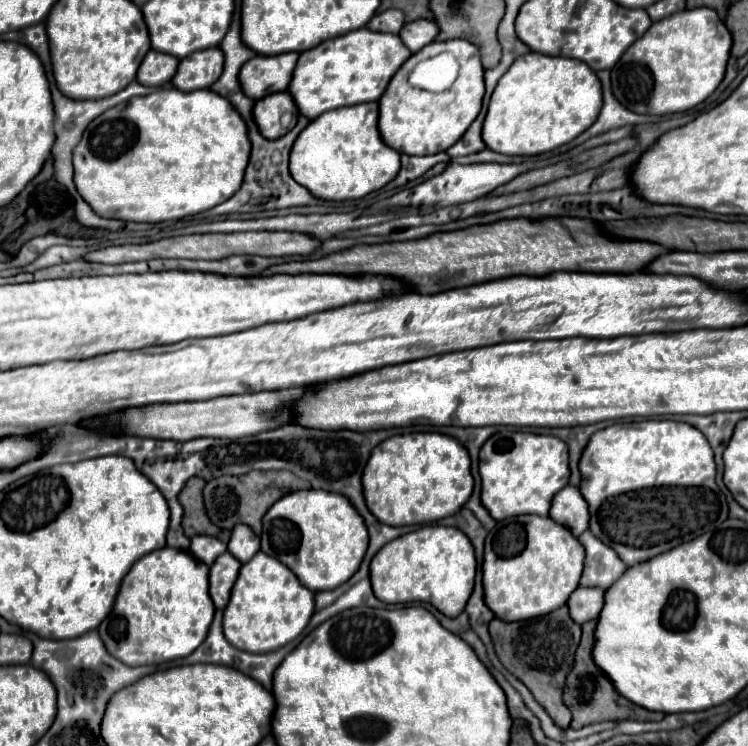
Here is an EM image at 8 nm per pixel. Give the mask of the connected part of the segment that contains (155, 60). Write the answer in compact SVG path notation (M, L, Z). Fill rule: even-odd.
M150 50L138 68L136 80L144 86L162 86L172 80L180 60L172 54Z

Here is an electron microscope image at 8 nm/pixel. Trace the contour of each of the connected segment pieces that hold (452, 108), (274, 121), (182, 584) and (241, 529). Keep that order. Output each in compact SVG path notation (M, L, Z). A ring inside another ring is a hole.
M446 40L446 42L432 42L420 52L412 54L396 72L392 78L392 84L388 84L384 96L380 98L380 132L384 142L394 148L400 154L414 154L414 156L430 156L436 152L448 150L452 144L464 136L464 132L470 128L470 124L478 118L482 110L486 88L484 88L484 68L480 62L480 54L474 44L468 40ZM452 52L460 64L458 78L450 88L444 92L426 92L412 88L408 84L408 76L414 70L416 62L442 54Z
M288 90L274 92L274 94L268 94L260 100L256 100L256 104L254 104L256 124L258 124L260 132L264 132L264 136L268 136L268 140L276 140L288 132L288 128L284 128L280 122L284 112L292 112L294 116L298 116L298 108Z
M168 546L142 556L124 576L112 612L98 626L100 638L104 640L108 652L128 666L144 666L190 656L206 640L214 618L214 604L208 596L208 572L208 566L196 560L190 552Z
M236 524L228 542L228 552L234 554L242 564L248 562L260 550L260 538L246 524Z

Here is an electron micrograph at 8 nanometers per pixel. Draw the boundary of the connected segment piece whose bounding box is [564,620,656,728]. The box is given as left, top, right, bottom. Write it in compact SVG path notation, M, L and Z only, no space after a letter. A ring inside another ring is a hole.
M590 620L582 624L582 640L580 648L576 652L576 664L572 672L568 674L568 684L564 688L564 702L572 710L572 728L584 728L588 724L604 722L604 720L656 720L652 710L646 710L642 706L636 706L634 702L626 700L618 690L612 686L612 682L606 678L606 674L596 666L592 658L594 648L594 630L598 620Z

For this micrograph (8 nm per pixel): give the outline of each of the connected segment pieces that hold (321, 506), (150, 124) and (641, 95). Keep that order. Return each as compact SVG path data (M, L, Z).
M298 490L280 498L262 518L262 550L284 562L312 592L332 590L350 580L366 554L368 528L352 502L336 492Z
M164 88L118 104L88 124L82 142L74 150L74 182L80 196L104 218L132 222L180 220L210 210L240 190L250 146L248 128L226 98L212 90L180 92L178 88Z
M694 8L662 18L624 52L612 68L614 96L636 114L672 114L704 102L724 80L732 34L712 8Z

